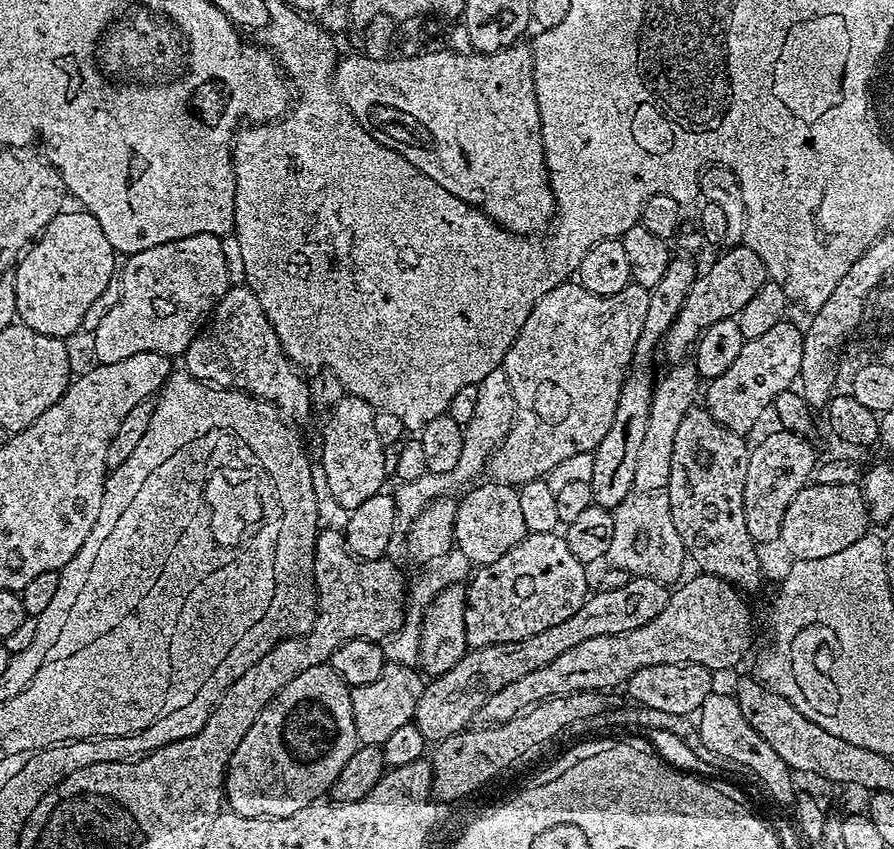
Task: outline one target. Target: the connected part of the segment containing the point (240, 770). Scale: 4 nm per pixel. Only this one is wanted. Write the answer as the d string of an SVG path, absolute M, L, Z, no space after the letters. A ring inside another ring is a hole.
M331 663L310 666L290 686L282 686L262 714L254 718L254 724L240 737L238 748L232 752L224 778L227 807L246 818L286 818L294 810L302 810L302 806L321 799L358 746L351 697L348 684L334 674Z

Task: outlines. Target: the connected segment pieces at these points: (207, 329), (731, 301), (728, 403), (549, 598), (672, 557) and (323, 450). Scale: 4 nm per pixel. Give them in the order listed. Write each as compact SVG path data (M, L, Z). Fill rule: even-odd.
M247 286L229 287L228 293L216 303L216 309L208 317L204 327L196 333L190 346L184 351L182 363L188 373L203 384L245 392L257 396L263 403L273 405L285 421L300 420L312 408L312 396L308 393L307 382L299 376L301 373L297 365L282 350L282 342L278 342L278 334L274 334L274 326L270 318L266 318L262 302L258 302L255 292Z
M732 246L724 252L708 269L701 271L696 277L694 286L690 286L690 294L686 294L686 302L682 302L682 310L670 326L662 345L663 355L669 356L669 361L680 362L684 356L693 351L700 335L714 322L731 320L740 315L742 306L762 290L762 286L769 283L768 271L762 258L750 246Z
M791 322L773 326L768 333L761 334L759 338L746 340L738 358L734 358L730 370L707 381L708 413L722 426L741 434L748 434L748 431L763 418L764 411L767 408L769 411L777 398L799 381L803 346L803 331L799 327L796 329Z
M559 531L546 534L530 532L522 538L522 542L518 542L518 546L514 546L514 550L506 550L506 554L502 554L502 558L498 558L498 562L479 565L471 573L472 581L467 581L466 584L466 642L469 649L491 644L505 644L506 642L522 642L526 638L534 638L534 634L542 634L542 630L550 630L550 626L558 626L558 622L566 622L566 618L570 618L570 614L574 614L574 610L578 610L584 605L590 595L588 576L584 572L587 572L586 566L582 562L578 562L578 558L574 558L574 554L570 554L570 546L564 541L563 535Z
M663 492L628 495L612 510L614 533L606 558L628 572L630 576L648 577L665 586L675 585L682 577L687 552L678 530L674 529L673 516L669 512L669 496ZM673 583L673 584L672 584Z
M341 395L336 409L324 424L324 445L320 448L320 464L324 467L324 484L332 500L343 510L362 506L366 498L374 498L385 487L384 447L374 431L374 409L362 398Z

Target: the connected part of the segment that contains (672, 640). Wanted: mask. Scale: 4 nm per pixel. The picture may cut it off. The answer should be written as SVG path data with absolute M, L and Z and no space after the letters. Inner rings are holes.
M696 574L693 580L687 580L675 589L677 592L669 595L666 606L662 606L662 614L650 618L646 626L638 626L638 630L626 634L606 634L602 638L578 642L578 646L565 650L554 662L498 690L498 694L493 694L478 709L476 720L484 726L501 724L518 718L543 700L579 692L604 694L607 688L627 685L628 679L638 674L638 670L646 670L646 666L697 664L709 668L713 674L734 667L752 644L752 612L744 601L747 599L717 576Z

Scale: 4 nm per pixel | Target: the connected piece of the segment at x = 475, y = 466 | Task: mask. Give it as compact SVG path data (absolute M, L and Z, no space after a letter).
M497 370L492 375L484 379L484 383L478 387L478 402L474 409L474 424L476 432L480 436L465 435L464 445L462 446L462 458L458 458L458 466L454 466L454 470L450 470L446 474L434 474L427 472L422 474L422 478L414 478L414 482L406 482L400 484L395 489L396 510L401 517L415 518L427 504L439 498L439 496L447 496L459 484L467 485L469 482L475 481L476 475L483 473L486 468L486 461L490 455L490 450L497 448L504 441L504 434L510 430L512 425L512 401L508 394L508 379L503 370Z

